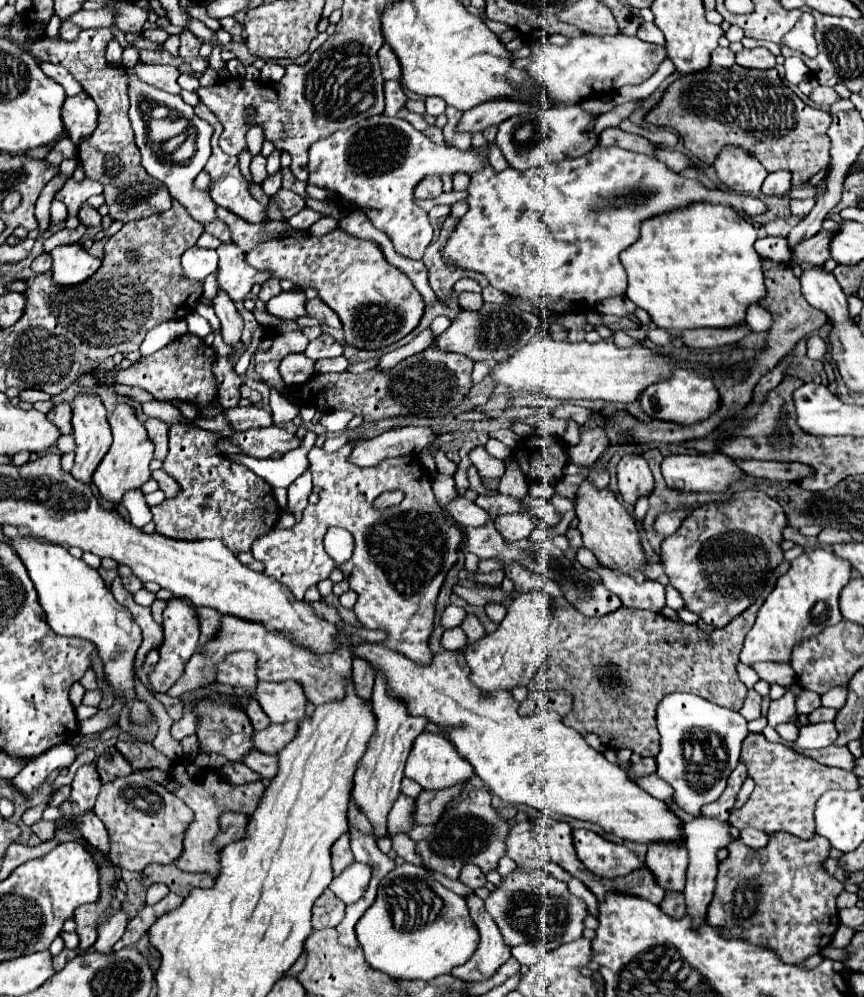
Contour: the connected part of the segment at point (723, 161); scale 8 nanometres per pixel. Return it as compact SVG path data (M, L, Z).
M725 148L717 162L715 170L719 180L733 192L739 194L757 194L761 192L761 184L767 178L767 170L753 156L747 156L743 150Z

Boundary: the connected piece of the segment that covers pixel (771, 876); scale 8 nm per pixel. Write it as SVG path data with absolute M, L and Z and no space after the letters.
M777 832L771 836L769 846L761 850L753 850L737 840L733 840L727 850L729 856L719 864L717 888L707 912L709 926L723 928L721 936L725 938L741 938L753 946L769 946L781 956L785 964L799 964L811 954L821 952L831 942L839 926L839 910L835 902L843 892L843 884L825 874L821 866L831 850L827 838L815 836L811 840L801 840L793 834Z

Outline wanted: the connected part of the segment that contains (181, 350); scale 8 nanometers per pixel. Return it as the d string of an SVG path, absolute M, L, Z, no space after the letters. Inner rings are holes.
M183 334L169 342L165 348L161 348L159 352L155 352L153 356L139 358L135 364L121 370L115 380L117 384L143 388L149 394L153 394L155 400L159 402L181 400L189 404L209 406L213 400L217 400L217 380L211 370L215 358L217 354L213 352L213 348L207 346L199 336Z

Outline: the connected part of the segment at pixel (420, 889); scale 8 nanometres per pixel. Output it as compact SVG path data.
M413 864L397 866L389 872L381 884L375 902L367 908L367 912L359 918L357 926L357 940L365 952L365 960L395 980L433 980L443 974L451 974L455 966L465 964L477 950L479 944L479 930L469 918L469 908L465 898L447 890L441 882L437 882L429 870Z

